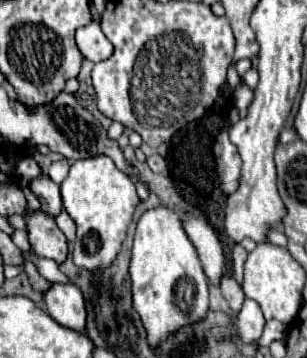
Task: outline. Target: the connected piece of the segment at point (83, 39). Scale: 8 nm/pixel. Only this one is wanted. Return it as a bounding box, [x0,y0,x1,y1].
[76,22,114,62]

